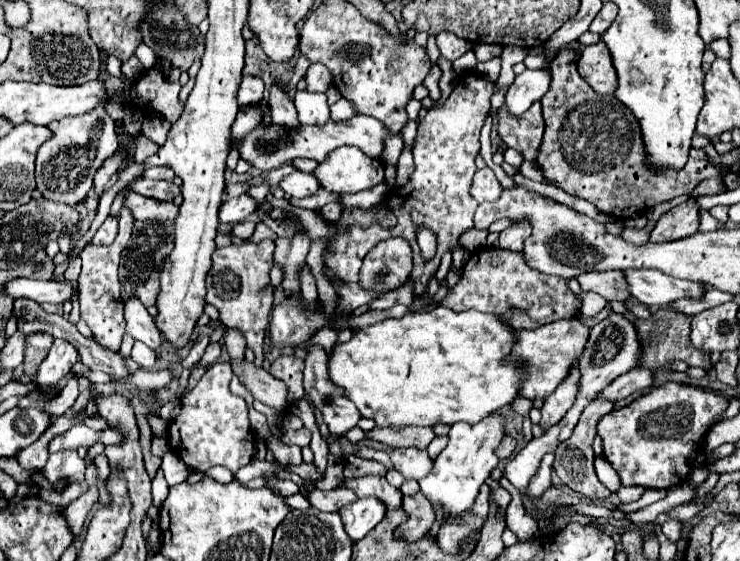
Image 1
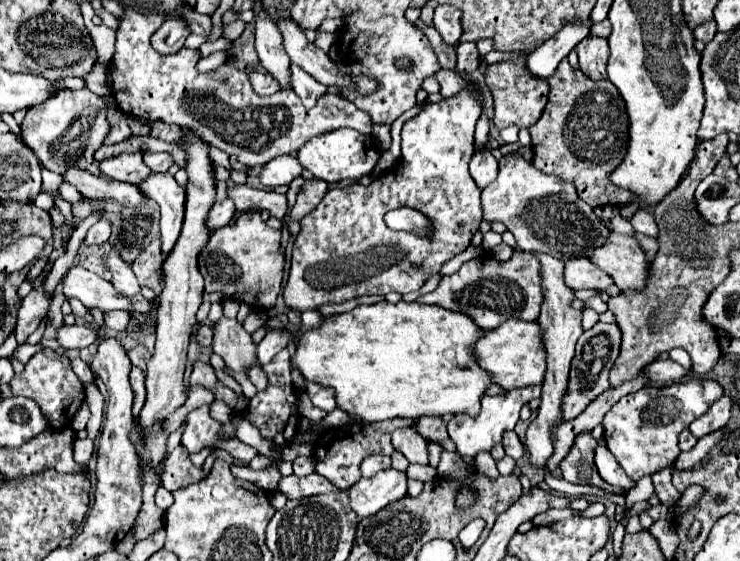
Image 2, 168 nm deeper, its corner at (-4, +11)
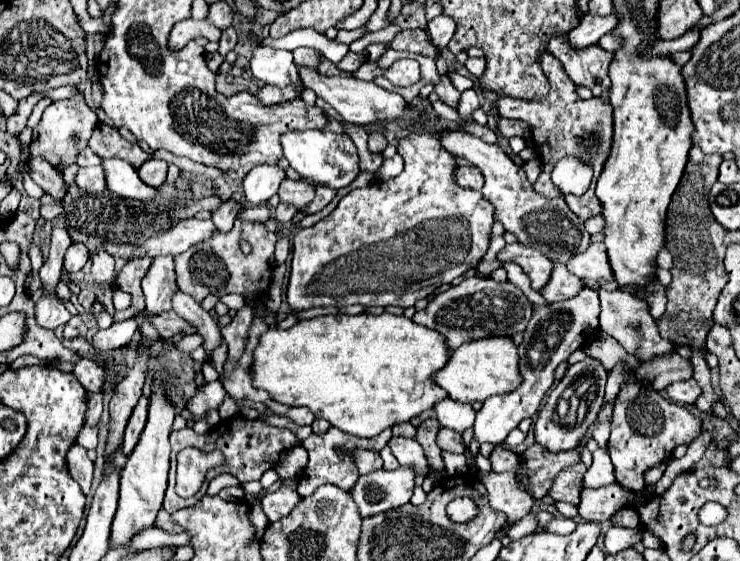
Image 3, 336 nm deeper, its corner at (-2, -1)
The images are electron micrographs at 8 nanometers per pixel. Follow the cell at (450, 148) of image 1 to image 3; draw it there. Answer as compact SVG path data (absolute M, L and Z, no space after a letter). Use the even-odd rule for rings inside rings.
M411 134L399 140L397 150L405 160L405 168L399 176L351 190L327 218L295 234L287 286L291 310L301 312L315 306L343 308L349 304L409 308L437 288L451 284L453 278L465 274L483 260L495 222L493 204L479 190L465 190L455 184L455 158L437 144L437 136Z

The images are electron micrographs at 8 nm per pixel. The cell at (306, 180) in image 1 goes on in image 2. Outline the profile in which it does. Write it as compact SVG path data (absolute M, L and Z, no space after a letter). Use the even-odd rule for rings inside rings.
M285 154L285 156L277 156L275 160L267 162L261 170L261 182L265 186L277 186L277 184L289 184L293 178L301 176L303 166L299 164L297 158Z

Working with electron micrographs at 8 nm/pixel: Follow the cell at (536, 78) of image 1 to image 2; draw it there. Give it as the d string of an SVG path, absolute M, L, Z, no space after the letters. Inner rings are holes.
M591 20L587 24L567 24L567 28L559 30L555 36L551 36L547 42L543 42L539 48L535 48L525 58L525 68L535 78L549 78L551 72L555 72L557 64L583 40L589 36Z

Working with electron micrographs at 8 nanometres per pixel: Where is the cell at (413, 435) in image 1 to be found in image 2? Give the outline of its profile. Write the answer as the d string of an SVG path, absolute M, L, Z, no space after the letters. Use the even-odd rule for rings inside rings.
M419 418L417 424L413 426L413 430L419 432L429 442L439 442L441 444L443 440L449 438L447 436L447 426L441 418Z

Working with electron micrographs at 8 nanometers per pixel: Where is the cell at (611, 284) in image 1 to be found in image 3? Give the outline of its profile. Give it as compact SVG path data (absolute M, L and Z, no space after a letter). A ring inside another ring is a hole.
M553 264L549 282L539 290L539 294L547 300L547 302L557 302L557 300L567 300L577 296L577 292L581 292L585 288L583 280L573 276L565 264Z

